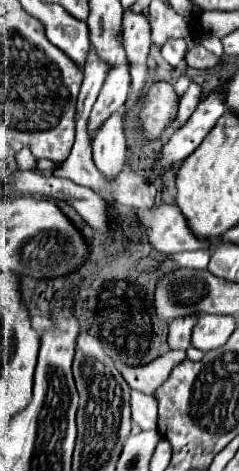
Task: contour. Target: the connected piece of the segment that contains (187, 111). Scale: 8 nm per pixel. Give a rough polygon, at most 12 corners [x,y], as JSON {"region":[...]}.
{"region":[[191,82],[179,102],[177,128],[189,120],[199,104],[201,88]]}

